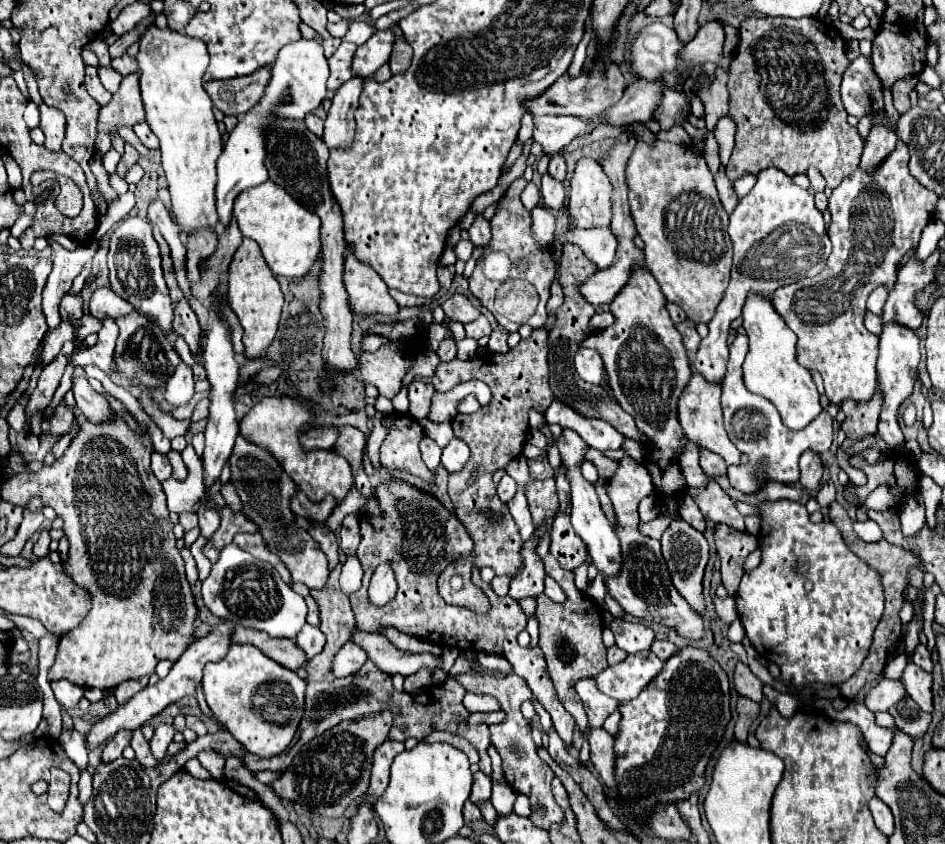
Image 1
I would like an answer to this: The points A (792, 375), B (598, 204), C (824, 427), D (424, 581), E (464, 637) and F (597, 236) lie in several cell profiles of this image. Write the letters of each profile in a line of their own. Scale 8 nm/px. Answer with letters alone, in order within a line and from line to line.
A
B
C
D E
F

